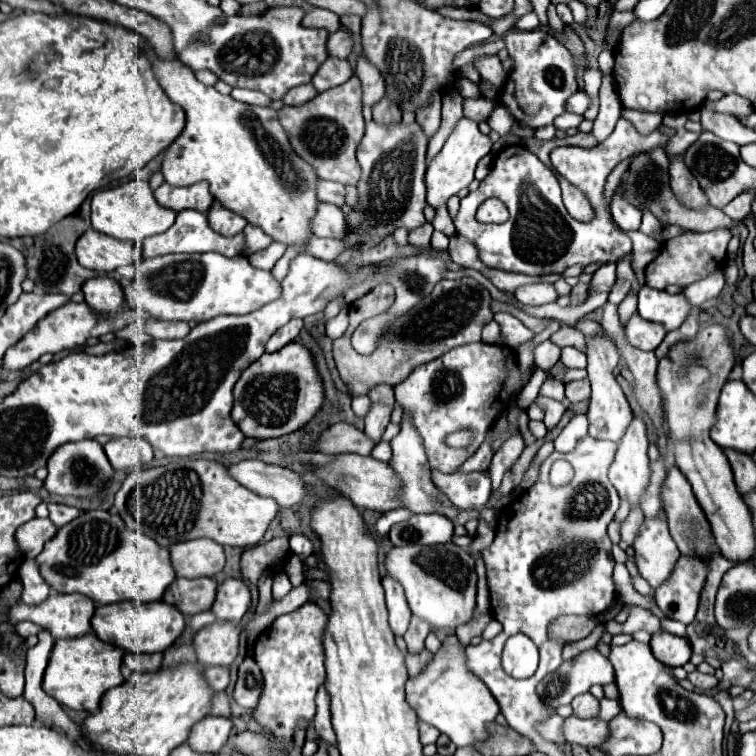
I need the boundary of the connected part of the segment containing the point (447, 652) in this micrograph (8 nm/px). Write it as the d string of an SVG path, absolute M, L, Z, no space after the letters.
M446 636L442 648L434 654L428 668L406 682L406 702L416 712L418 720L432 724L446 734L458 748L476 746L488 738L488 724L500 714L496 698L482 680L476 680L464 666L464 648L456 636Z

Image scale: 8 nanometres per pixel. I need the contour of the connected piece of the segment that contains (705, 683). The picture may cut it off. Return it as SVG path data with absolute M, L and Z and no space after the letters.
M698 670L690 672L690 674L688 674L688 680L690 680L696 688L700 688L700 690L714 690L714 688L718 686L716 676L710 676L710 674L700 674Z

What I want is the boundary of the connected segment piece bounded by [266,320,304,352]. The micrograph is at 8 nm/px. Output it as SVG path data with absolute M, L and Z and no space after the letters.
M290 320L284 328L276 330L274 336L266 342L266 352L276 352L276 350L284 348L286 344L290 344L300 334L302 328L304 328L304 322L302 320Z

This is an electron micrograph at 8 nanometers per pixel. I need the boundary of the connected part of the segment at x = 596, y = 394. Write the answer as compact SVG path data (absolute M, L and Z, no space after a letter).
M604 332L594 334L594 336L588 336L586 342L588 342L588 348L586 348L588 368L586 370L588 370L588 378L592 382L592 398L590 398L590 408L586 412L586 416L590 420L588 432L590 432L592 438L618 442L624 436L626 428L630 426L630 422L634 418L632 416L632 410L628 406L628 400L626 400L622 388L618 386L614 374L612 374L612 370L618 366L620 356L618 356L618 350L616 350L614 342Z

